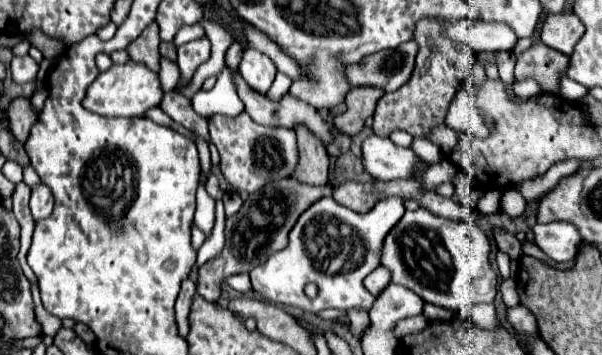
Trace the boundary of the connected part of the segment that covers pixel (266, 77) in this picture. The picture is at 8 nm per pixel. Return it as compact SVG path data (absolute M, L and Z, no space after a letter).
M246 48L242 62L238 66L238 72L252 90L264 94L264 92L268 92L270 84L274 82L276 66L272 64L272 60L266 54L262 54L254 48Z

